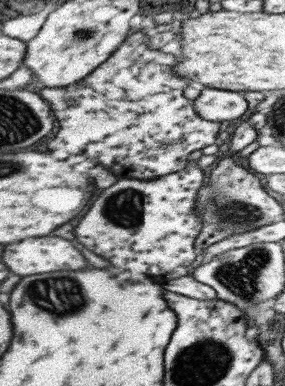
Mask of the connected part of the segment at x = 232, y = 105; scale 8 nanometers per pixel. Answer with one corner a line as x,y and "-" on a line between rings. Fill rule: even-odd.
205,87
193,101
195,111
207,121
240,121
249,114
248,101
242,92

